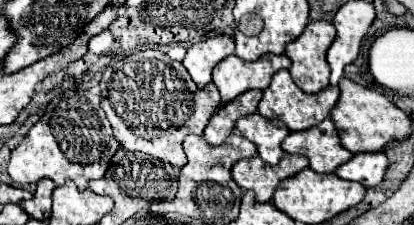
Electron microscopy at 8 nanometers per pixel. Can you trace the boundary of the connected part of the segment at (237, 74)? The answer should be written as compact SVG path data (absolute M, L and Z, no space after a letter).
M228 55L212 71L212 83L218 87L224 103L232 101L248 89L264 91L278 69L288 69L286 55L264 55L254 63L242 61L238 55Z

